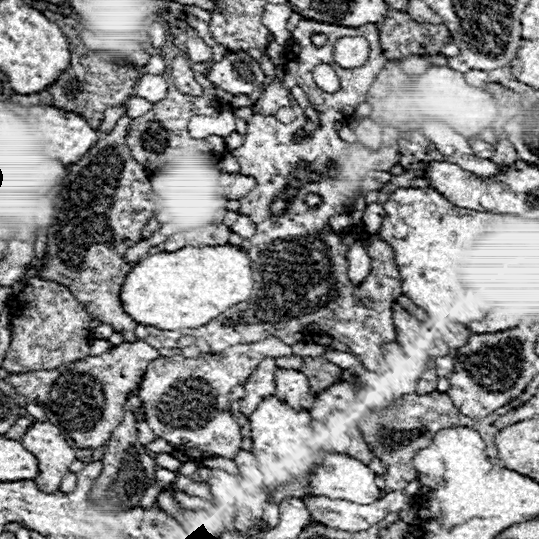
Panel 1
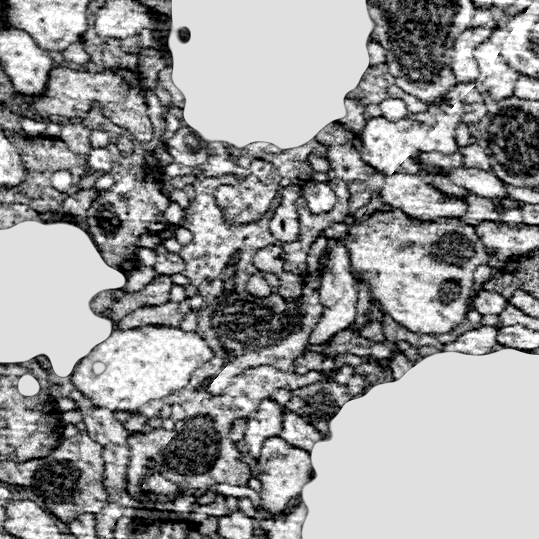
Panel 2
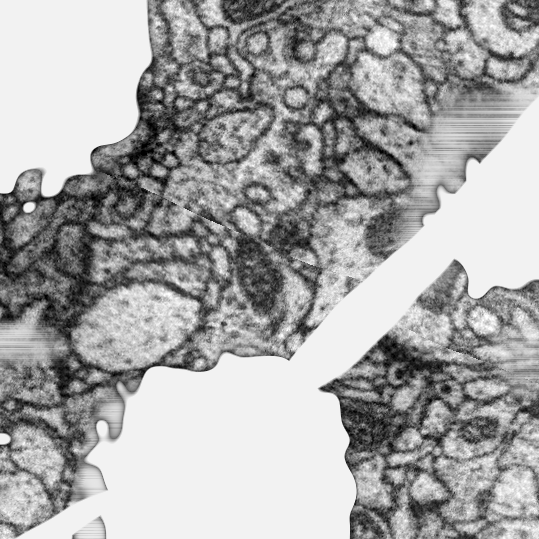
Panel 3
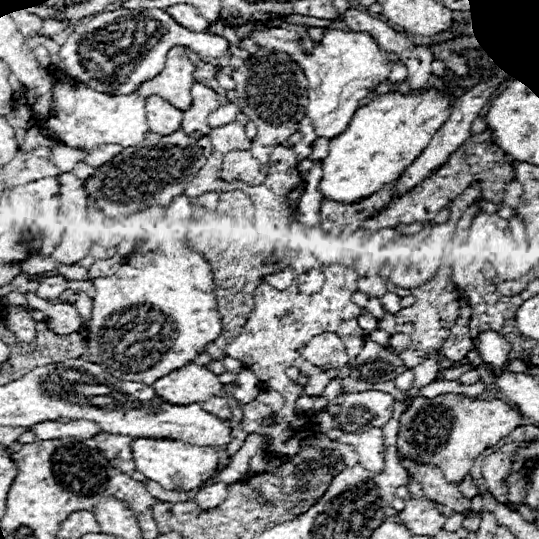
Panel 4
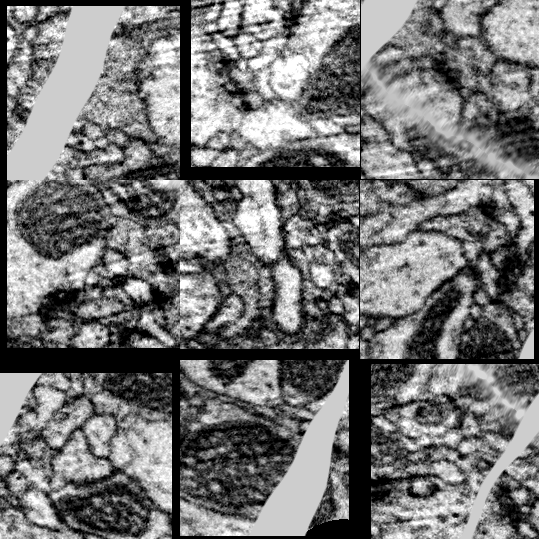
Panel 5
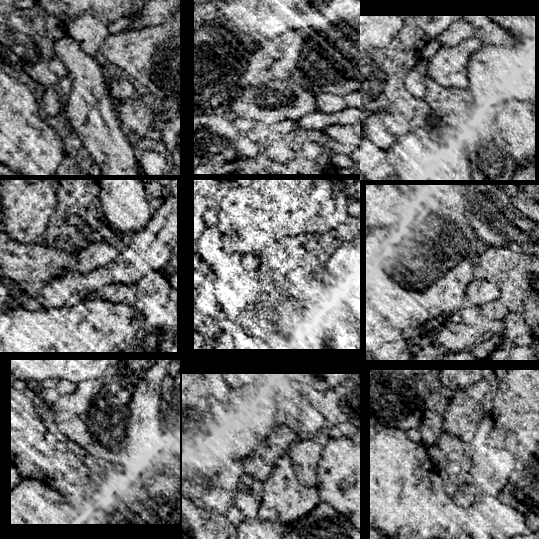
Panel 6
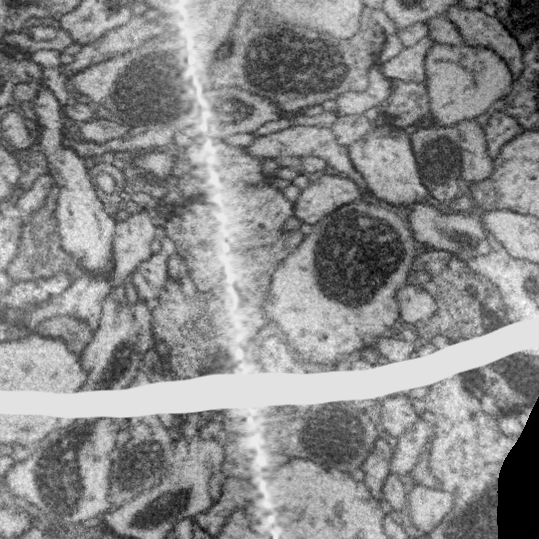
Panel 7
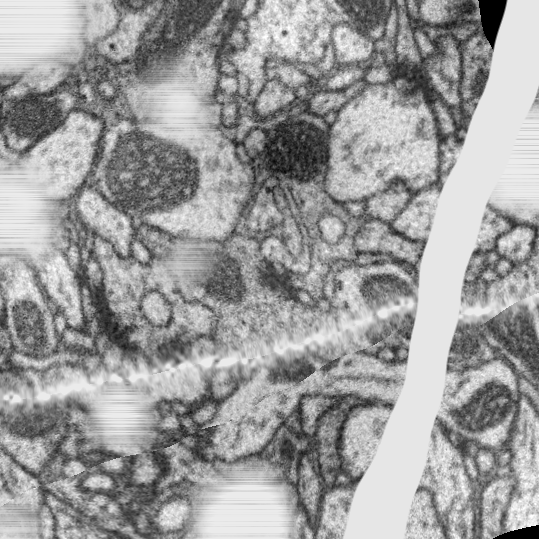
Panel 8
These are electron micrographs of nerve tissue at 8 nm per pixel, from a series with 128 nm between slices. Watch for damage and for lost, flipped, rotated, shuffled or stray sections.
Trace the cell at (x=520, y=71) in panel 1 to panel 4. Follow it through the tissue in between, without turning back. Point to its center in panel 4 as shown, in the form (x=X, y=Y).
(x=115, y=517)

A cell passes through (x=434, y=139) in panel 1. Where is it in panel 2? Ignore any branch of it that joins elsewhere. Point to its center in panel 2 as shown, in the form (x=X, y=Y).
(x=481, y=184)

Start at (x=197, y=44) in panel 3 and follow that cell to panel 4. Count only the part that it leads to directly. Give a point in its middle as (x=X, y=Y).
(x=429, y=477)

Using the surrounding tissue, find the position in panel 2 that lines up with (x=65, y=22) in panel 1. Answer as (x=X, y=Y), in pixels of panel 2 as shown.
(x=2, y=110)

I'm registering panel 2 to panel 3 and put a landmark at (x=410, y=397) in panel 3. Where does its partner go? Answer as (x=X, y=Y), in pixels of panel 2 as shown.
(x=387, y=371)

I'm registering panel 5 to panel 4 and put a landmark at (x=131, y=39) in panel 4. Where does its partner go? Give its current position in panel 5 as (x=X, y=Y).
(x=90, y=506)

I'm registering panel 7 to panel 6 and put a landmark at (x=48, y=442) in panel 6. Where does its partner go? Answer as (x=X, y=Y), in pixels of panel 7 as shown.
(x=0, y=502)

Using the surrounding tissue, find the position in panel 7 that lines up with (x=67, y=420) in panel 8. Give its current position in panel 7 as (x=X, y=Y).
(x=133, y=117)

